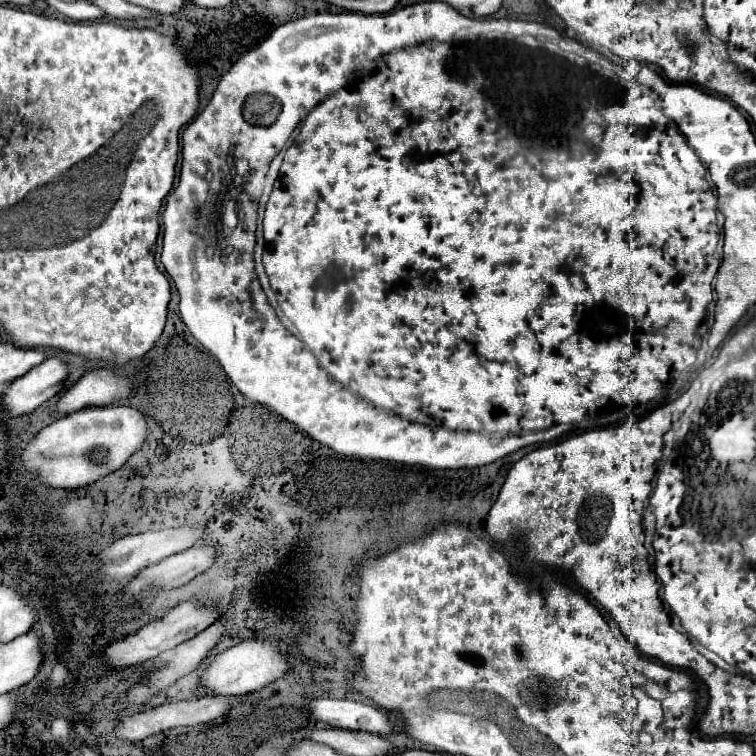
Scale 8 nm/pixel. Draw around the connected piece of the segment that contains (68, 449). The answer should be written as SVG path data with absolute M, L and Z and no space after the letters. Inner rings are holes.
M128 406L84 408L42 428L22 450L20 460L24 470L36 474L46 486L78 488L120 468L142 446L144 438L146 420L138 410ZM98 452L104 454L102 462Z

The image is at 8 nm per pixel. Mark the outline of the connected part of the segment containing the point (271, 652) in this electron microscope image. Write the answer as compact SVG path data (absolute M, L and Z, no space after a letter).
M248 640L248 642L240 642L220 654L216 654L212 658L212 662L206 666L206 670L200 676L198 688L204 690L206 694L248 694L254 692L262 686L266 686L268 682L280 678L286 672L286 660L284 656L278 652L276 642L268 642L268 640Z

